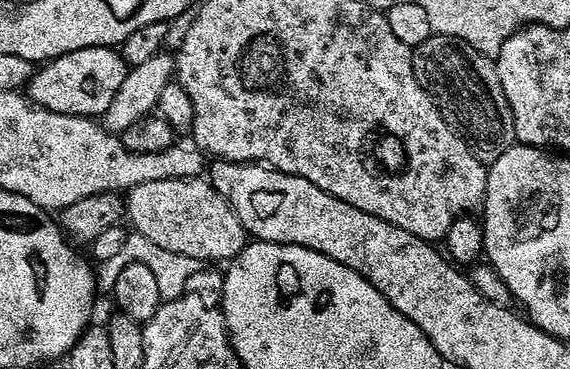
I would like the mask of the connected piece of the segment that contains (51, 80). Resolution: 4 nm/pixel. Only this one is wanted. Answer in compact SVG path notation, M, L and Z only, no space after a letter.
M86 46L44 62L25 87L26 97L49 112L76 114L94 119L107 113L121 80L125 80L129 67L118 49L110 46Z

